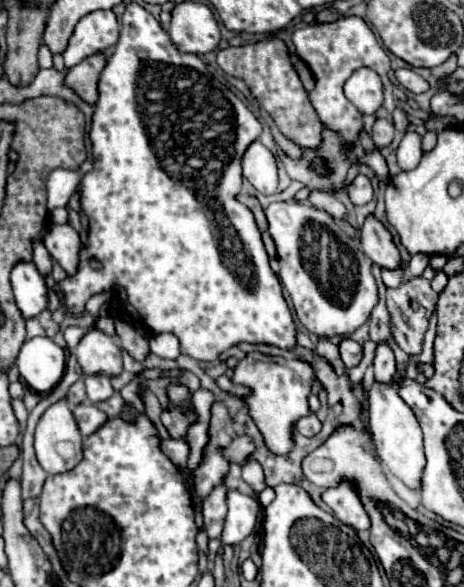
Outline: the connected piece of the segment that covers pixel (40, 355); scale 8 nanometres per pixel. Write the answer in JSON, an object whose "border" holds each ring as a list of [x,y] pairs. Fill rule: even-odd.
{"border":[[[34,337],[24,341],[18,353],[20,375],[36,393],[50,391],[58,379],[62,379],[64,365],[64,349],[48,337]]]}

